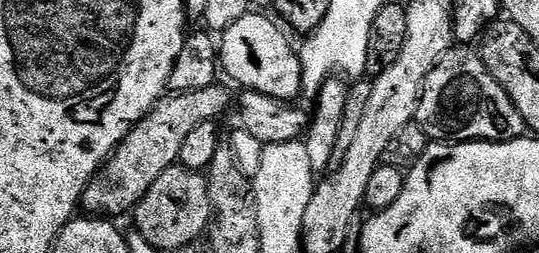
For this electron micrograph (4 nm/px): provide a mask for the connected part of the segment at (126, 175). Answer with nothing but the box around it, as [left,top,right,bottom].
[82,82,234,218]

